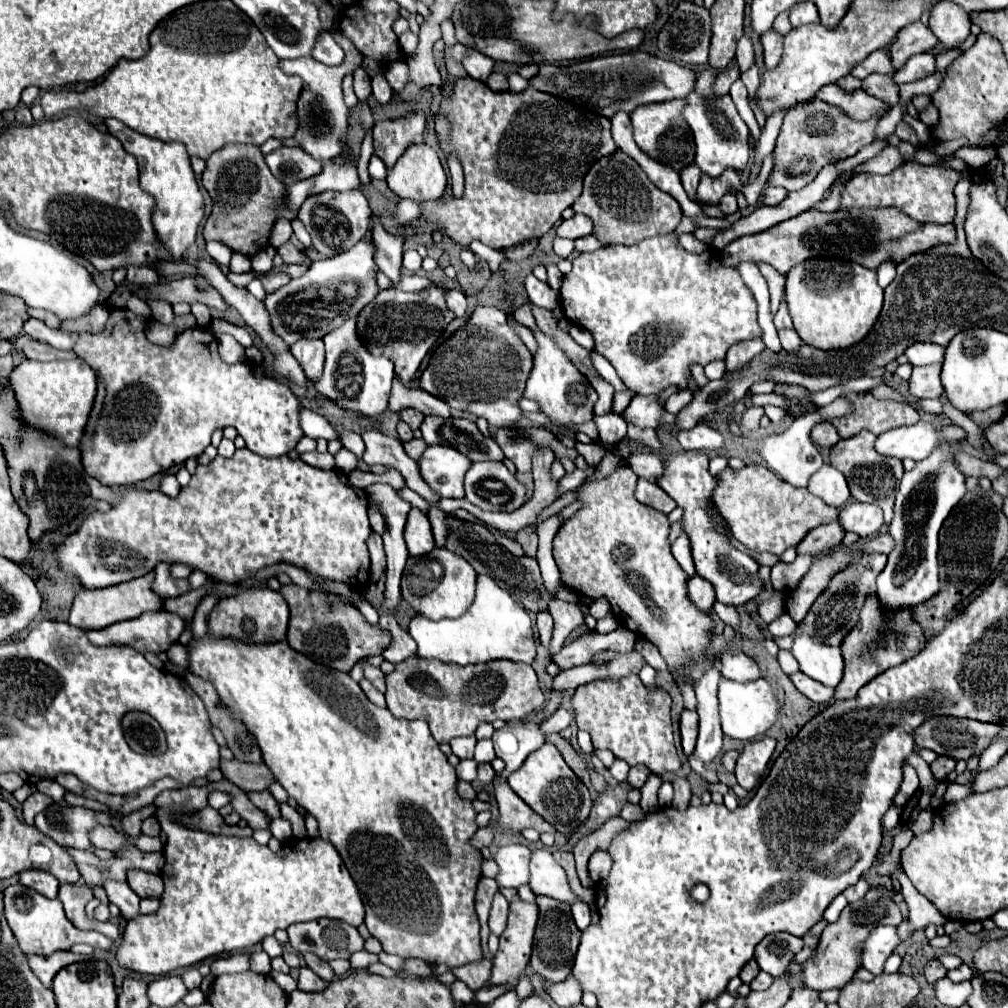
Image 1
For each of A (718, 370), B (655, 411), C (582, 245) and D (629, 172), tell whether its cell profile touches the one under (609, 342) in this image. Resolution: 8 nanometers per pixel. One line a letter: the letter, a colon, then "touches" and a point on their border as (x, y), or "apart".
A: touches (713, 361)
B: touches (646, 395)
C: touches (589, 251)
D: touches (639, 241)

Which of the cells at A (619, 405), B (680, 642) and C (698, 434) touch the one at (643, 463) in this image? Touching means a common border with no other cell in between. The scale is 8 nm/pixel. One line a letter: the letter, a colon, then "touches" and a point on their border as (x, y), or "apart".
A: apart
B: touches (632, 469)
C: apart

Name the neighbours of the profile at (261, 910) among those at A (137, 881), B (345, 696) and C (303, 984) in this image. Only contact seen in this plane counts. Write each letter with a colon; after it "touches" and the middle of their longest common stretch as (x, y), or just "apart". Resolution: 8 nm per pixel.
A: touches (163, 885)
B: touches (348, 873)
C: apart

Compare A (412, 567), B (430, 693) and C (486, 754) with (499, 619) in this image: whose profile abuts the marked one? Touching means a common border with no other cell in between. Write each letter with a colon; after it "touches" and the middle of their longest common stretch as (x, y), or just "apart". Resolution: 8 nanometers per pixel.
A: touches (453, 617)
B: touches (473, 663)
C: apart

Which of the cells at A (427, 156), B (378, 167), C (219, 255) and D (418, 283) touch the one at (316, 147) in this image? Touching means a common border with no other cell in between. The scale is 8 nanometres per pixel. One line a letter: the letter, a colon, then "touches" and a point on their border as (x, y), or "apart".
A: apart
B: apart
C: apart
D: apart

